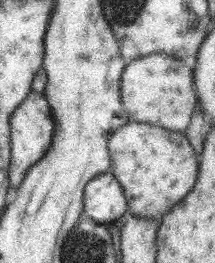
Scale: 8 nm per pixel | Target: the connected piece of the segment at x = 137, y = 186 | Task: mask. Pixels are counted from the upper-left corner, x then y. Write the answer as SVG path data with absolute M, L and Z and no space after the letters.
M129 121L118 127L110 134L108 139L108 158L112 163L110 174L120 183L124 192L127 211L140 219L152 219L157 222L190 191L192 183L196 183L195 154L188 143L184 133L170 131L157 125Z

